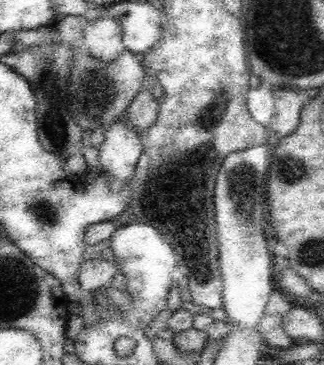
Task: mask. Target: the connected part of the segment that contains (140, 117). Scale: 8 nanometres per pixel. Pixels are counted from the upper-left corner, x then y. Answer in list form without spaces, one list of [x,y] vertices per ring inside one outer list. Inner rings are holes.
[[[147,81],[143,83],[140,92],[134,96],[134,100],[125,112],[129,123],[133,124],[140,134],[154,124],[159,111],[159,102],[150,93],[150,89],[146,87],[147,84]]]

